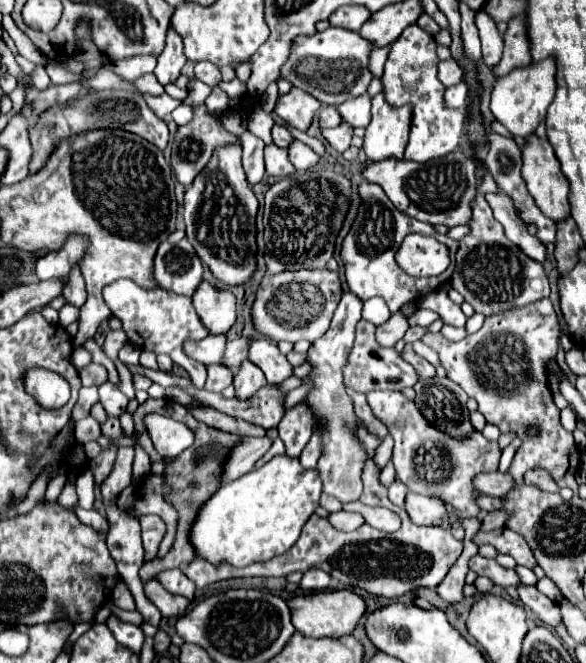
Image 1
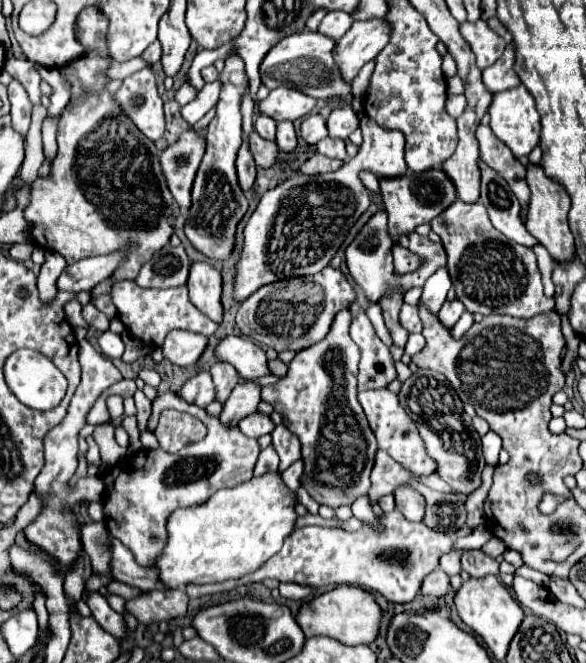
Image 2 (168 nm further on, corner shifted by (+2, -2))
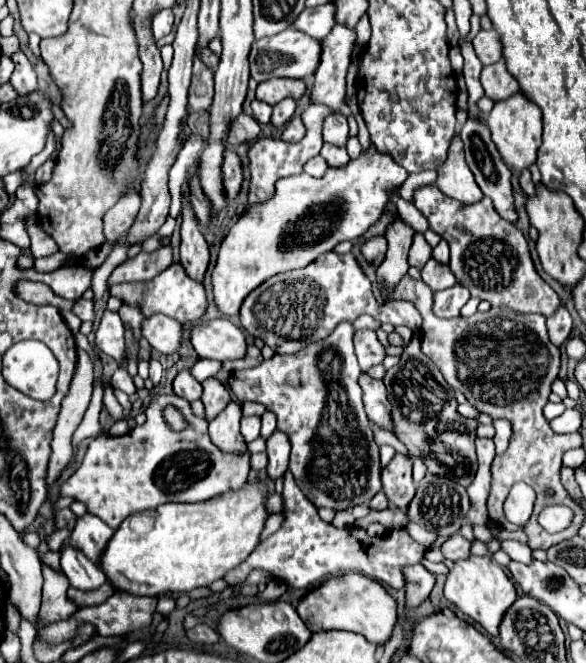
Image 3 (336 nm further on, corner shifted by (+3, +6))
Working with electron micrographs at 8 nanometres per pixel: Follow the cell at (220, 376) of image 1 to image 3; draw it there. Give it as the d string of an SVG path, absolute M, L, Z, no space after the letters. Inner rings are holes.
M182 370L174 378L174 394L194 402L194 400L198 400L202 396L202 384L192 376L190 370Z

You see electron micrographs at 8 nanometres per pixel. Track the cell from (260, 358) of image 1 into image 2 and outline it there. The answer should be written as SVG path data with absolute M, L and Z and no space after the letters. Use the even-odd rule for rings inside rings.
M227 336L215 348L217 362L231 364L241 378L253 380L269 374L265 350L247 336Z

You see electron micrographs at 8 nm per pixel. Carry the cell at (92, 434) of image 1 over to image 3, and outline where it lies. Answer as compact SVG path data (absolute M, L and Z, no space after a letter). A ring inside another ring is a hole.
M160 394L146 408L146 416L148 416L148 420L144 426L134 428L120 438L112 438L108 434L100 434L100 436L92 438L82 466L62 484L60 494L72 496L74 500L84 502L88 506L90 514L102 518L110 528L116 530L124 518L128 518L130 514L136 512L136 508L158 508L160 504L166 504L166 502L204 502L222 492L242 488L242 484L246 482L248 472L250 472L250 452L246 450L242 454L226 454L226 452L218 450L218 446L214 446L214 442L210 442L206 418L198 418L192 412L188 400L178 398L176 394ZM168 404L174 404L176 408L182 410L184 418L190 422L190 428L186 428L182 432L172 432L170 428L164 428L162 408Z

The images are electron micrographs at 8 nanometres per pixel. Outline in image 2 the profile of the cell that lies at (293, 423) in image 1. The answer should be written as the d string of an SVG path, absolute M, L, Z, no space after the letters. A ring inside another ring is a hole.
M279 424L273 432L271 432L271 438L273 438L273 448L277 450L279 458L281 458L281 464L279 464L279 472L287 470L293 462L297 462L301 458L301 446L299 446L299 440L283 426Z

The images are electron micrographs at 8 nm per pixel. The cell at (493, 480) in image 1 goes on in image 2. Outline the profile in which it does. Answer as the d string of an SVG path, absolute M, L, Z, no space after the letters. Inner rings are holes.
M419 368L403 382L397 398L407 416L415 422L425 442L427 454L435 460L435 474L439 474L455 492L463 496L469 496L473 490L477 490L481 482L481 472L485 468L485 460L479 450L481 436L473 428L471 418L465 414L463 404L447 378L439 372Z

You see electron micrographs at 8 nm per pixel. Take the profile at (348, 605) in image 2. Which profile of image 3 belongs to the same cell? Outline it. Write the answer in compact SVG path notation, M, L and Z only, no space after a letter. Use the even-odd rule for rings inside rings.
M350 572L346 576L332 578L316 590L308 592L298 604L298 614L306 622L310 632L346 630L362 634L374 644L384 644L390 638L392 628L396 624L396 602L380 582Z

